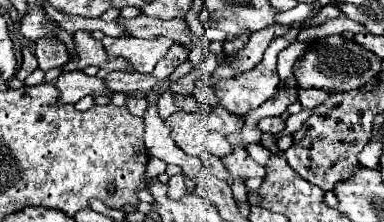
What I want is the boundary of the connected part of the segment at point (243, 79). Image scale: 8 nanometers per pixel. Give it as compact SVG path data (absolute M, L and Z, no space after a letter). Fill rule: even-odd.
M305 20L294 22L291 24L291 30L283 36L279 36L273 40L261 58L261 62L249 70L249 72L243 72L241 76L233 78L233 80L225 80L225 82L219 82L215 88L217 88L217 98L221 100L221 106L227 108L229 112L237 114L237 116L245 116L249 110L255 110L259 108L263 102L271 100L275 94L277 94L277 88L279 88L279 74L277 74L277 54L288 47L290 44L296 41L296 37L301 30L304 29Z

